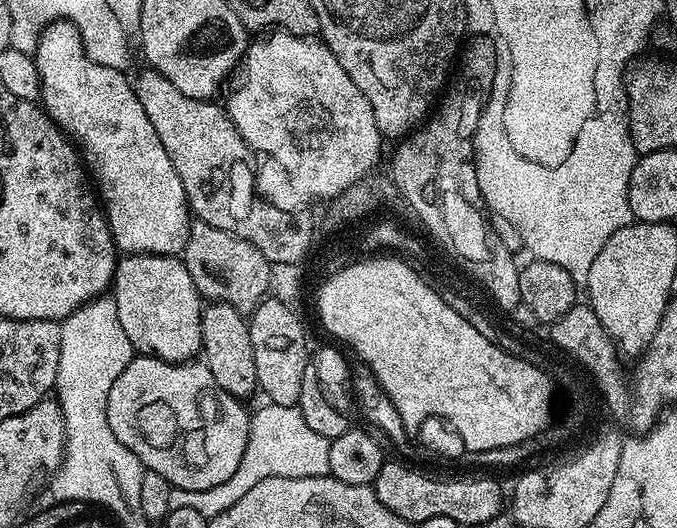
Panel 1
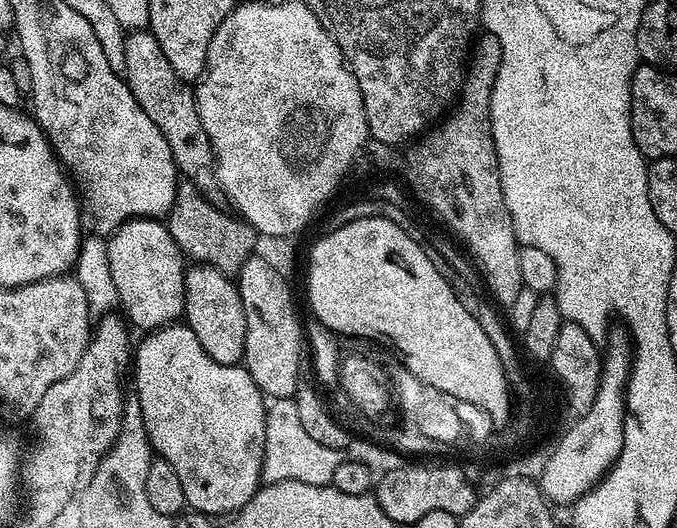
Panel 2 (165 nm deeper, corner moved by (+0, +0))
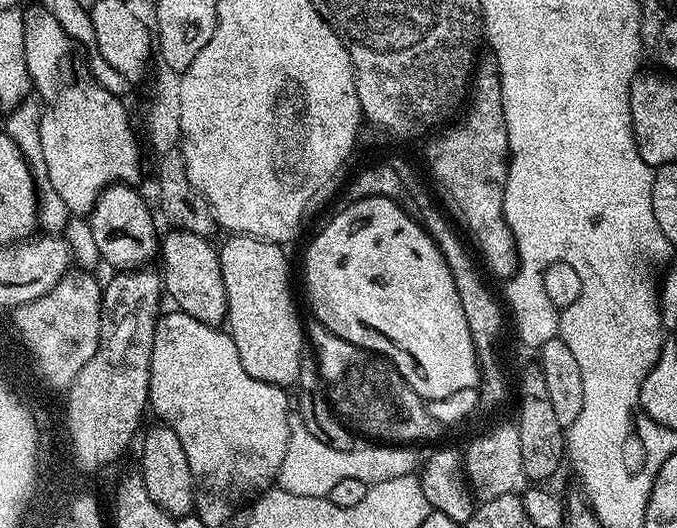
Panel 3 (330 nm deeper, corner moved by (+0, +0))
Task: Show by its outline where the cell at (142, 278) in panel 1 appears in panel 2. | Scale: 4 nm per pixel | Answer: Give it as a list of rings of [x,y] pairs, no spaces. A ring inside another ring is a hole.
[[[156,218],[127,220],[107,237],[110,254],[110,275],[114,278],[114,290],[118,290],[118,304],[133,329],[155,330],[175,324],[184,314],[184,274],[186,257],[174,242],[167,223]]]

